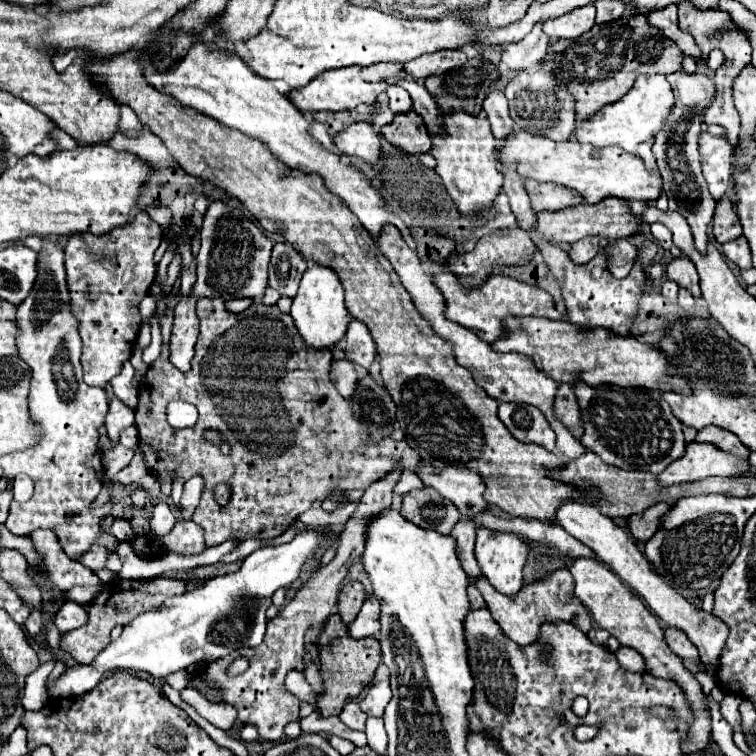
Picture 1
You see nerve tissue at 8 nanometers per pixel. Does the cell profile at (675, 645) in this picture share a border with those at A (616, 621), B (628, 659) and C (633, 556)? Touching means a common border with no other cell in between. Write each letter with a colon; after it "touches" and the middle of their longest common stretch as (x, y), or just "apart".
A: touches (669, 646)
B: apart
C: touches (687, 639)

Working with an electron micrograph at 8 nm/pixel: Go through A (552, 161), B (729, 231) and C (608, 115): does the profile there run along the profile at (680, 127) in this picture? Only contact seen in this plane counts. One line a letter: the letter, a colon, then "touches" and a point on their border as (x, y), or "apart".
A: touches (661, 178)
B: touches (714, 211)
C: touches (665, 122)

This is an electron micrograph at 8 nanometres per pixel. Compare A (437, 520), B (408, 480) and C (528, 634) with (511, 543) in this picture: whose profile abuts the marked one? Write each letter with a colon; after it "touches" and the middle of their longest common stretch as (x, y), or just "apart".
A: apart
B: apart
C: touches (497, 590)

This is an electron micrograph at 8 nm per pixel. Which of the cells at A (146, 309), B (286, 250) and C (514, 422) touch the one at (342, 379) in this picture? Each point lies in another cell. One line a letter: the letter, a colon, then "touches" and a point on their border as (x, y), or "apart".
A: apart
B: apart
C: apart

